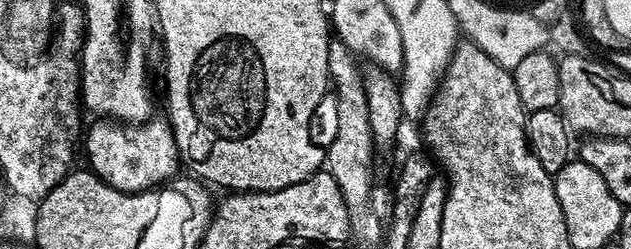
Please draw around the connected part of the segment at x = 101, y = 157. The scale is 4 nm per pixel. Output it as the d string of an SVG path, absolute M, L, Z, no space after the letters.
M150 117L143 123L97 121L89 132L86 130L83 147L85 143L93 174L120 191L147 191L168 184L178 174L179 156L168 118L157 118Z

